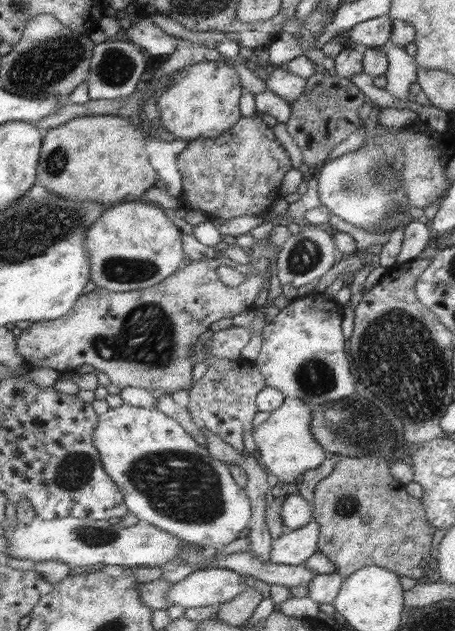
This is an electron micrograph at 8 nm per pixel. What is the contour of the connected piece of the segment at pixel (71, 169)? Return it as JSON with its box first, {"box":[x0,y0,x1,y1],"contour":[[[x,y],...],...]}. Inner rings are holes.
{"box":[38,115,159,204],"contour":[[[92,115],[45,132],[38,183],[75,201],[121,204],[143,198],[159,180],[146,153],[146,140],[132,119]]]}

